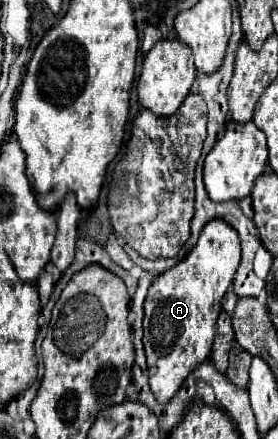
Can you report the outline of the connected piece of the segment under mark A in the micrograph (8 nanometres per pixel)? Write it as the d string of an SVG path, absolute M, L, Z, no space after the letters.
M210 220L200 238L198 244L192 248L192 252L176 264L172 270L160 274L154 284L148 290L148 298L144 304L144 350L148 358L148 382L158 398L158 402L170 402L174 394L182 388L188 374L198 368L204 360L210 358L214 334L216 334L216 320L220 314L220 300L224 298L226 290L232 286L236 270L240 264L240 238L234 228L230 228L222 220Z

